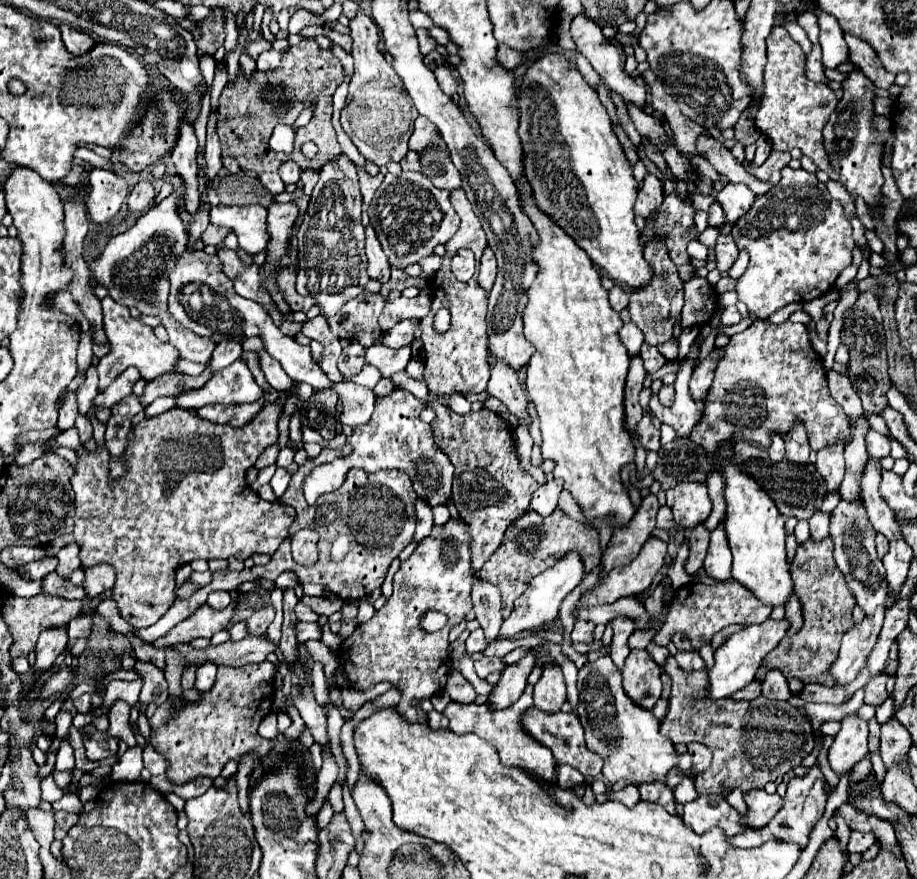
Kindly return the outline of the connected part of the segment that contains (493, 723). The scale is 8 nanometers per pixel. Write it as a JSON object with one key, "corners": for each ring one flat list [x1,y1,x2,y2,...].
{"corners":[[528,684,524,694,520,696,520,700,514,702,514,704,504,708,504,710,488,710,488,704,460,704,460,702,450,702,446,708,444,708,444,716,450,720,450,730,454,734,468,734,468,732,474,732,478,734,480,738,488,740,490,744,494,744,494,748,498,750,500,754,500,760,504,766,522,766,526,770,530,770,532,774,536,774,540,780,544,782,554,782,554,758,552,758,552,752,546,748,546,746,540,746,536,744,534,738,528,738,528,734,524,734,520,730,520,714,532,706,532,686]]}

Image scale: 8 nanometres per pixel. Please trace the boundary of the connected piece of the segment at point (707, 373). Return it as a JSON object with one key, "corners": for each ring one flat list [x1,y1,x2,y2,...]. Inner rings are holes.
{"corners":[[714,348,710,352,710,356,706,356,694,370,692,380,690,380,690,394,692,398,696,398,696,402,702,402,702,398,706,398,712,378,714,378,714,368,716,368,716,358,720,358,722,352,718,348]]}

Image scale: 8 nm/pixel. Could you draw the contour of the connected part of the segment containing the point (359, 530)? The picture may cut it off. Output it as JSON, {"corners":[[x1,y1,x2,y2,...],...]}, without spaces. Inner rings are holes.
{"corners":[[310,460,298,468,298,472,292,476,288,490,284,496,278,498,278,502,288,504,296,510,296,520,290,526,290,536,298,532,300,528,312,528,320,534,318,540,318,550,320,558,314,566,300,566,294,562,290,554,290,536,280,544,280,548,272,554,270,562,264,566,254,566,254,568,244,568,240,572,234,570,216,570,212,572,212,582,196,592,192,592,188,598,176,598,172,608,152,626,144,630,136,630,146,642,154,642,156,638,164,636,172,626,178,622,186,620,190,614,194,614,202,604,206,603,208,594,214,590,236,590,238,584,254,578,266,578,274,582,278,574,284,570,296,572,298,580,302,584,312,582,312,584,322,584,330,592,334,592,342,600,358,600,364,594,374,592,380,588,380,584,386,578,388,566,392,560,412,542,414,538,414,528,416,528,416,514,414,514,414,502,416,502,416,492,412,488,412,482,408,474,402,470,380,470,374,474,368,474,358,468,350,468,346,474,344,484,330,492,322,494,314,506,308,506,304,500,304,480,310,476],[352,582,358,582,358,592,352,586]]}

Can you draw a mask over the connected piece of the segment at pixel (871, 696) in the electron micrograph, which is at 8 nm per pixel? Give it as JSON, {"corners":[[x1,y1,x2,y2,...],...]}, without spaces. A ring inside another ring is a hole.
{"corners":[[878,672,874,676,870,676,868,684,864,686,864,702,866,704,874,704,874,706,880,706,886,698,888,698,888,692,886,692,886,674,884,672]]}

